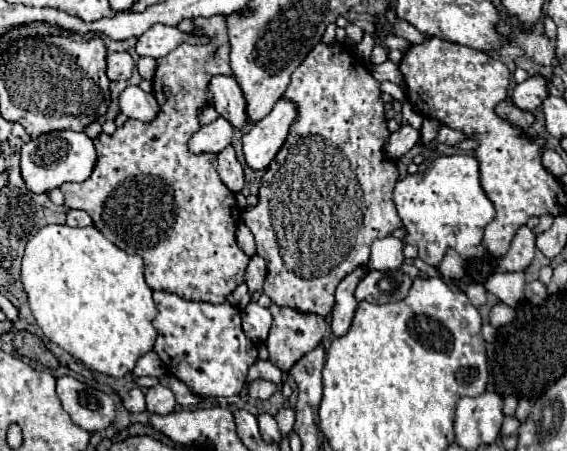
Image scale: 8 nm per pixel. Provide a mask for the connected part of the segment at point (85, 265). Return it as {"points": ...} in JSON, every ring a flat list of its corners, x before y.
{"points":[[68,224,40,228,28,240,22,256,22,284,36,324,42,328,46,338,90,370,122,378,132,372,136,360,154,346,156,330,152,320,158,310,152,300,152,288,144,282,144,262,138,254,126,254,112,244,94,224,84,228,72,228]]}

